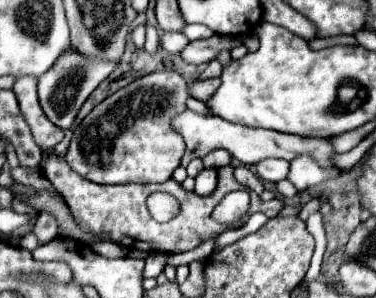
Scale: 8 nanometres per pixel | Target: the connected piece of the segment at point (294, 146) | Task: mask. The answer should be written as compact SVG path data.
M186 110L180 116L176 116L172 124L176 126L176 132L180 132L184 136L184 142L186 142L182 166L188 166L190 160L194 160L194 158L204 158L212 150L224 148L246 166L258 164L266 158L282 158L282 160L292 162L296 156L304 154L304 156L312 156L322 168L334 168L334 162L332 162L334 146L330 144L328 138L306 138L306 136L284 134L284 132L276 132L276 130L248 128L242 124L232 124L220 116L202 116L202 114L196 114L192 110Z

